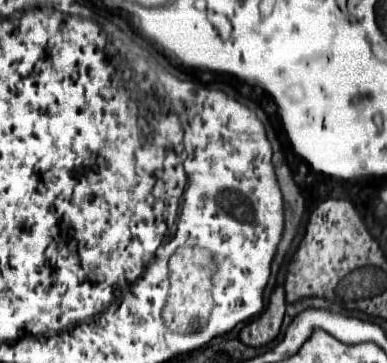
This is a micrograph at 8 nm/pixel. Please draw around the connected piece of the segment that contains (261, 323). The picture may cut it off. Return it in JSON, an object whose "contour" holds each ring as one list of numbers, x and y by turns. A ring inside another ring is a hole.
{"contour":[[278,287,272,293,266,311,240,331,240,341,248,347,262,347,262,345,268,345,270,341,274,341,282,327,284,309,286,309,284,289]]}

